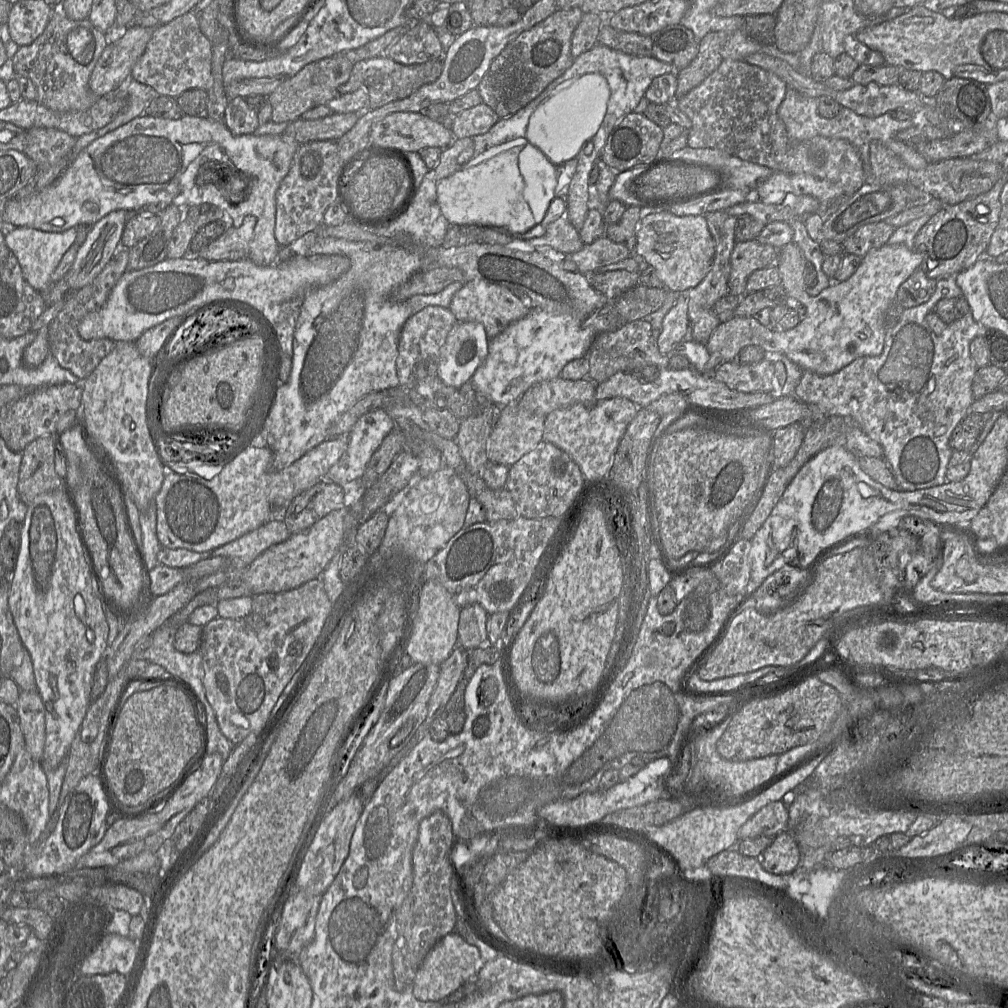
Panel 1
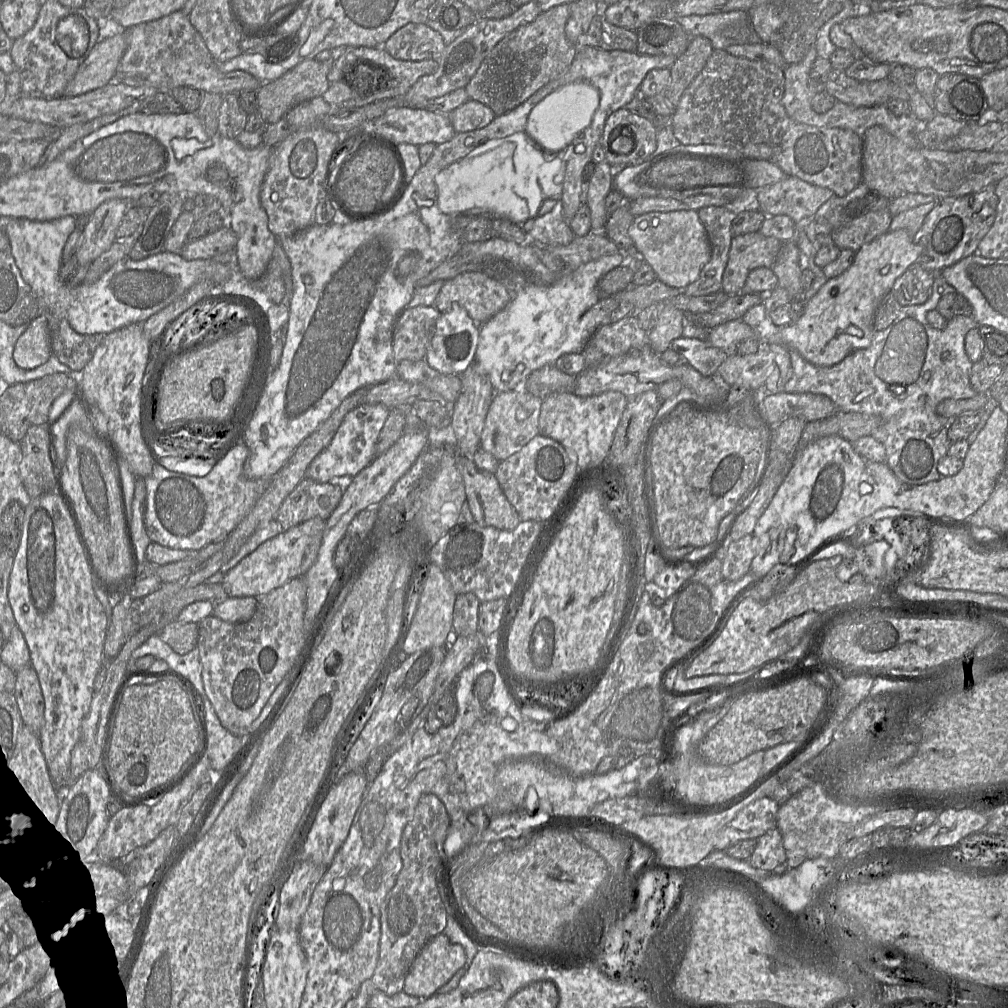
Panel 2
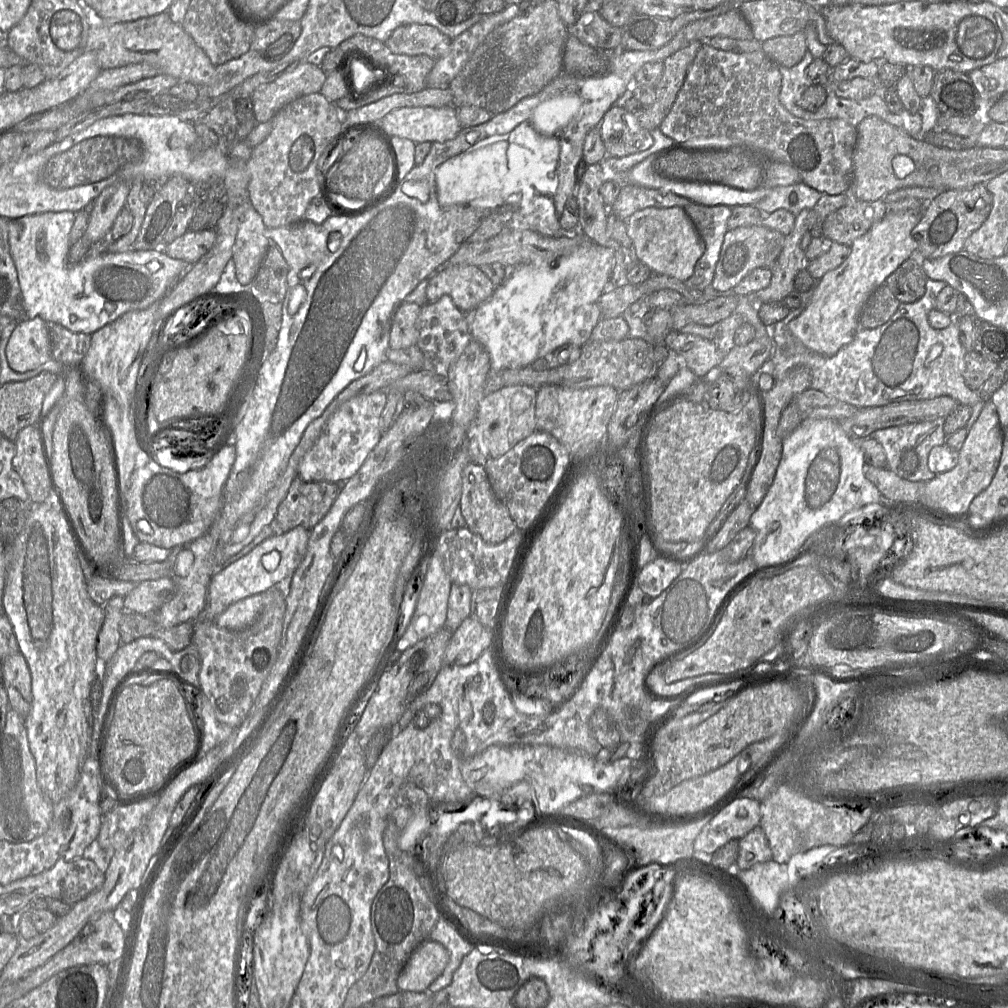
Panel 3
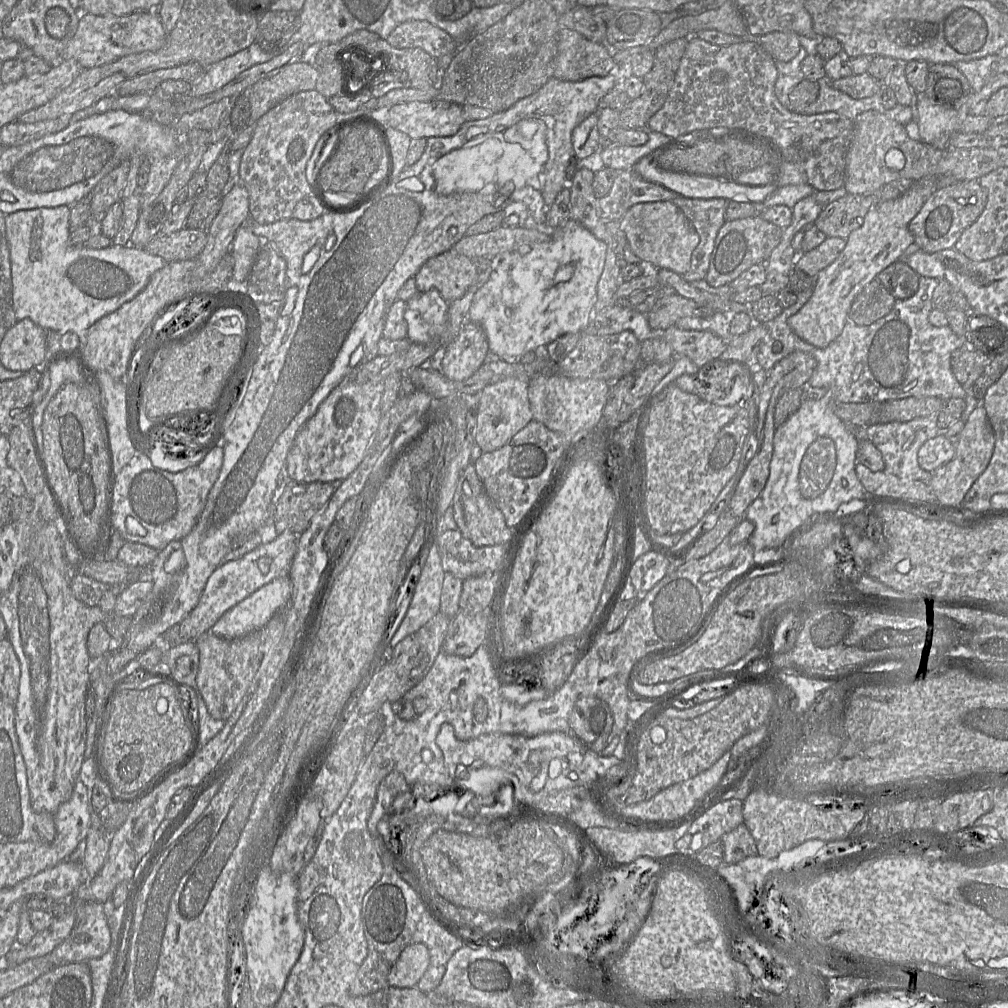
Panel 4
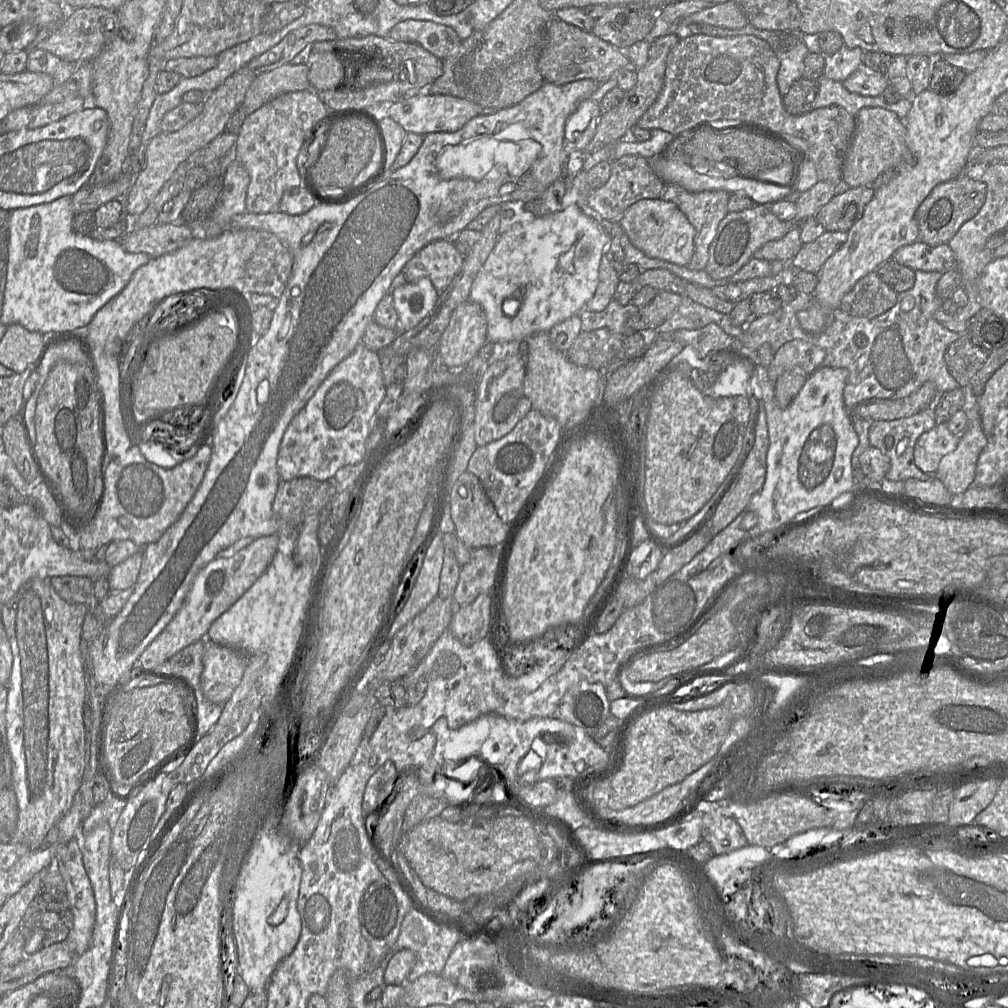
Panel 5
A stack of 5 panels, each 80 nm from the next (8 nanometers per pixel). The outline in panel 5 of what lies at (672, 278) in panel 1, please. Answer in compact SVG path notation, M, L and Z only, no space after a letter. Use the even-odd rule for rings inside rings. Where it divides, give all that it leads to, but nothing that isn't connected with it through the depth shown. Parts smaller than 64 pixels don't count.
M662 198L642 199L632 204L619 220L632 244L651 258L687 266L694 252L695 228L671 201Z

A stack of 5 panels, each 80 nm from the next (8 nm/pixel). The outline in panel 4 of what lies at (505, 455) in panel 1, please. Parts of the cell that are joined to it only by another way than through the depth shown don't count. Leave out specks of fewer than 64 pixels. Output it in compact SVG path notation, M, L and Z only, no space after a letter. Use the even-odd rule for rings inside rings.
M506 378L486 386L476 405L476 424L473 441L482 452L493 452L507 444L520 430L533 420L528 398L528 383Z

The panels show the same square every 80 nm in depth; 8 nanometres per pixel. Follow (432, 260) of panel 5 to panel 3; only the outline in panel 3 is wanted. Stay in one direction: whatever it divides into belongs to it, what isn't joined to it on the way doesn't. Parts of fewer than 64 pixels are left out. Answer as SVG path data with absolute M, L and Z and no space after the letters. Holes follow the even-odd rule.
M445 265L428 278L427 302L435 303L448 295L465 314L487 301L496 286L480 270L469 265Z

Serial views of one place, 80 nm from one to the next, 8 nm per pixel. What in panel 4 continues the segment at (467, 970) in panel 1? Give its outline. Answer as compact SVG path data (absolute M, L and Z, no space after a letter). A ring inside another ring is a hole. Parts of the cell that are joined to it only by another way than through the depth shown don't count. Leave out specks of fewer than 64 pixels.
M411 943L400 954L393 965L388 983L391 987L417 987L430 964L427 946L423 943Z

